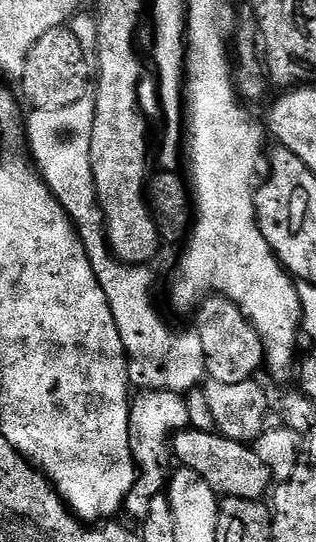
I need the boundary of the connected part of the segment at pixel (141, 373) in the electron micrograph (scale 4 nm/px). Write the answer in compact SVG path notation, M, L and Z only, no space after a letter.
M85 97L67 108L58 110L33 110L27 118L29 150L41 179L59 200L67 216L77 229L79 240L91 262L91 272L107 296L115 328L123 338L123 348L129 356L129 381L137 390L162 390L188 395L192 386L200 387L205 373L203 344L199 344L196 329L189 328L180 334L161 319L153 303L153 274L149 266L128 266L120 262L109 249L105 236L105 217L95 192L91 172L91 124L95 124L92 97Z

